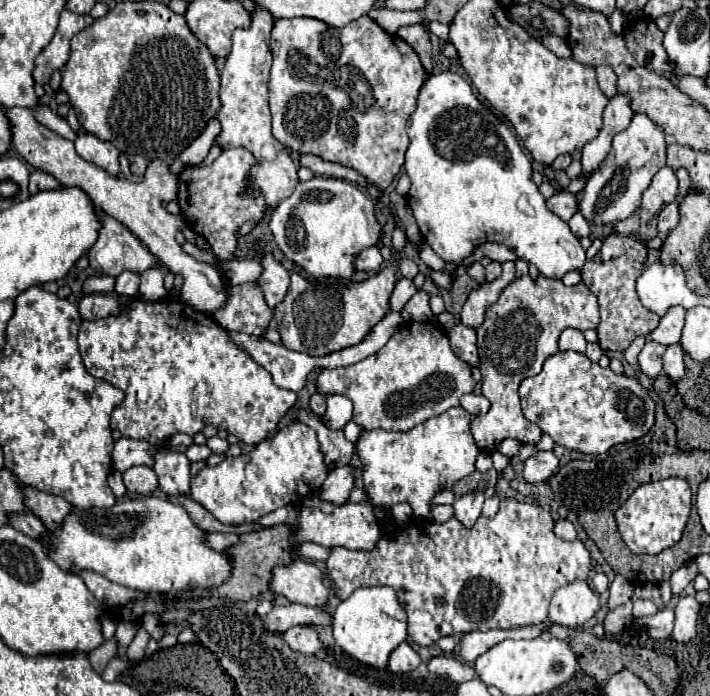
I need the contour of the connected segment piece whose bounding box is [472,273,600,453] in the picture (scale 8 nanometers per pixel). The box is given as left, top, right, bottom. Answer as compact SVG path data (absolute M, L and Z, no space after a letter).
M526 273L514 279L500 293L498 301L486 309L484 323L476 329L482 393L492 403L486 415L476 415L472 419L472 435L482 451L496 453L496 445L508 437L518 439L520 443L536 443L540 439L540 427L530 423L522 413L518 397L520 381L538 375L542 371L542 363L550 355L558 353L558 337L566 327L584 331L596 329L598 323L598 301L584 283L566 287L560 279L546 279L538 275L532 281Z

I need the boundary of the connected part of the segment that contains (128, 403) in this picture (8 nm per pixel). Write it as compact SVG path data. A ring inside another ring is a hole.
M136 297L130 305L130 309L124 313L124 315L118 315L118 317L104 317L104 319L98 319L98 321L82 321L80 325L80 333L78 333L78 345L80 345L80 353L82 353L82 361L86 361L86 371L96 377L96 379L102 379L102 381L108 381L112 387L124 391L124 401L112 411L112 417L110 417L110 425L112 429L118 429L124 437L130 437L130 439L144 439L152 445L160 445L164 443L170 435L174 433L188 433L188 435L194 435L198 433L204 425L214 425L218 429L226 429L228 433L236 435L242 443L248 443L248 445L256 445L260 441L264 441L270 433L274 433L278 429L278 423L280 419L286 415L286 411L290 407L294 407L296 403L296 393L294 391L288 391L288 389L282 389L282 387L276 387L274 381L272 381L272 375L260 367L256 361L252 361L242 349L238 349L230 337L224 333L224 329L212 319L208 317L206 313L198 313L196 309L190 309L186 307L184 309L184 303L182 301L156 301L156 303L148 303L140 297Z

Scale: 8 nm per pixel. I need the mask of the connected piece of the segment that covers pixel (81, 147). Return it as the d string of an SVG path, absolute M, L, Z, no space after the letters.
M84 133L84 135L76 137L74 145L76 145L76 153L84 161L90 161L90 163L102 167L110 175L118 175L118 155L120 155L120 151L110 141L102 141L92 133Z

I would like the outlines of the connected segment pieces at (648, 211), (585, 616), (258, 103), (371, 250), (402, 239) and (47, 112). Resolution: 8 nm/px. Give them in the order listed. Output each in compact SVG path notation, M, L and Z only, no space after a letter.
M662 167L642 195L642 205L638 209L642 223L638 231L640 239L652 239L658 235L656 217L664 207L664 203L672 203L676 199L676 193L678 193L678 181L674 171L670 167Z
M574 581L554 593L548 619L556 625L580 627L588 623L598 613L598 609L598 593L594 593L586 581Z
M258 9L252 15L250 29L236 29L232 33L232 51L226 57L226 65L222 71L220 83L220 109L218 119L222 123L222 133L216 137L222 149L228 147L246 147L258 159L258 165L250 169L254 195L262 191L266 195L268 207L276 207L284 201L298 185L298 167L290 159L286 147L272 137L270 131L270 109L268 109L268 77L272 65L270 51L270 33L274 27L274 19L266 9Z
M366 247L356 255L354 267L360 271L376 271L382 263L382 255L378 251L378 247Z
M396 227L396 229L392 231L392 249L394 249L396 253L402 253L404 247L406 247L406 233L404 233L400 227Z
M36 105L34 107L34 117L36 117L36 121L40 125L48 127L50 131L54 131L60 137L66 137L66 139L74 139L76 137L76 133L70 129L70 125L66 123L66 119L58 117L48 105Z

